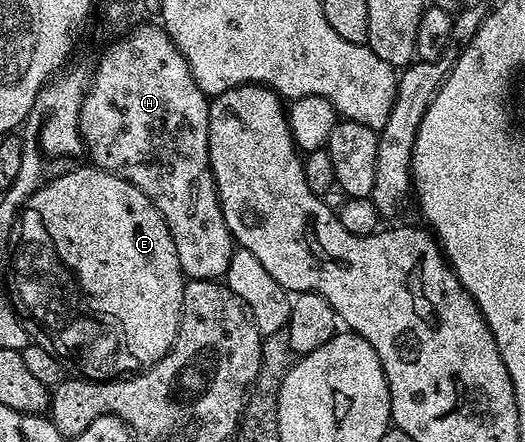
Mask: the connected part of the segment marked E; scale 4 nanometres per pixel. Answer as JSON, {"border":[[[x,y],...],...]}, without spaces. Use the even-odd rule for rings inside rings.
{"border":[[[82,166],[47,182],[29,201],[37,204],[37,208],[41,208],[41,216],[45,216],[45,224],[49,224],[49,232],[53,232],[53,240],[57,240],[57,248],[61,248],[61,256],[65,256],[65,260],[69,260],[69,264],[73,264],[73,268],[77,268],[77,272],[81,272],[81,284],[85,284],[85,288],[89,288],[87,295],[93,296],[91,303],[97,304],[97,308],[105,308],[105,313],[110,318],[118,318],[125,323],[126,336],[129,336],[129,348],[140,361],[159,363],[169,353],[177,337],[181,321],[181,307],[183,306],[183,290],[187,283],[187,277],[179,266],[179,254],[175,250],[171,230],[167,226],[163,214],[159,214],[159,210],[151,202],[151,198],[147,198],[147,194],[143,194],[143,190],[139,190],[139,186],[135,186],[115,174],[105,172],[96,166]]]}

